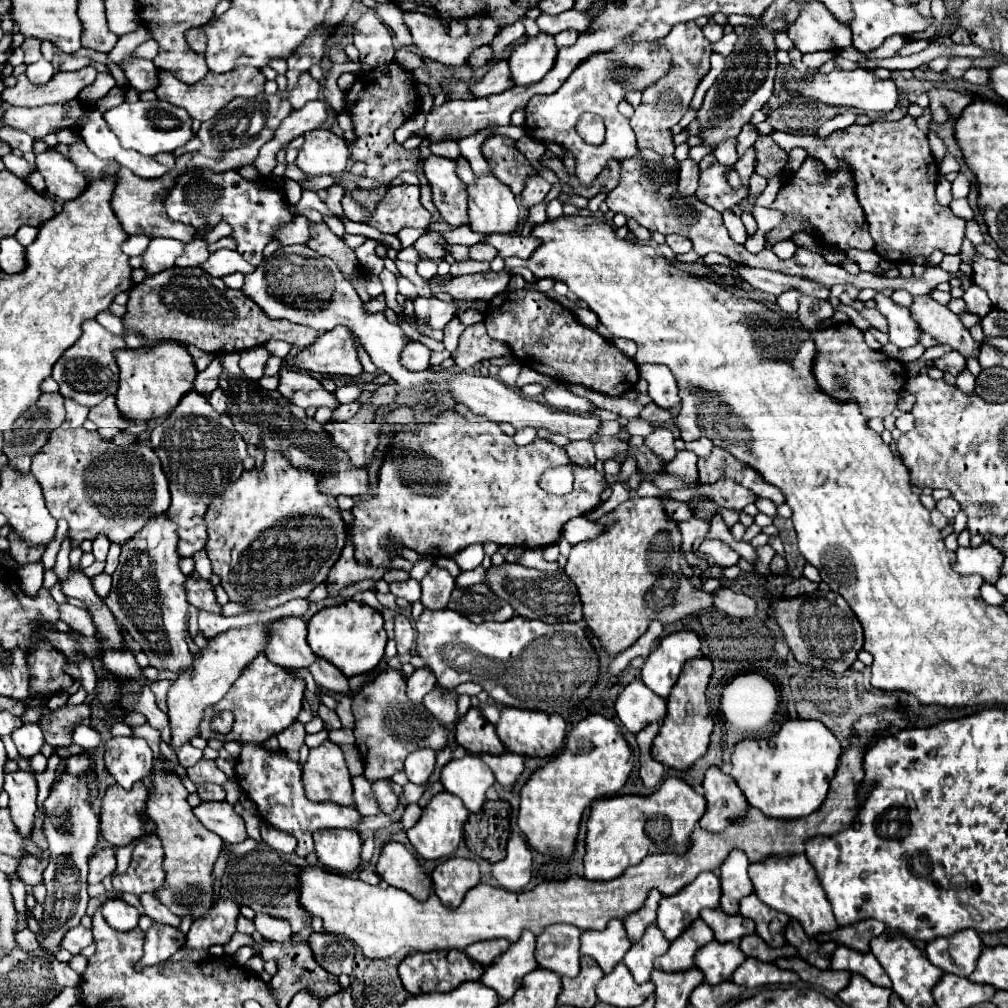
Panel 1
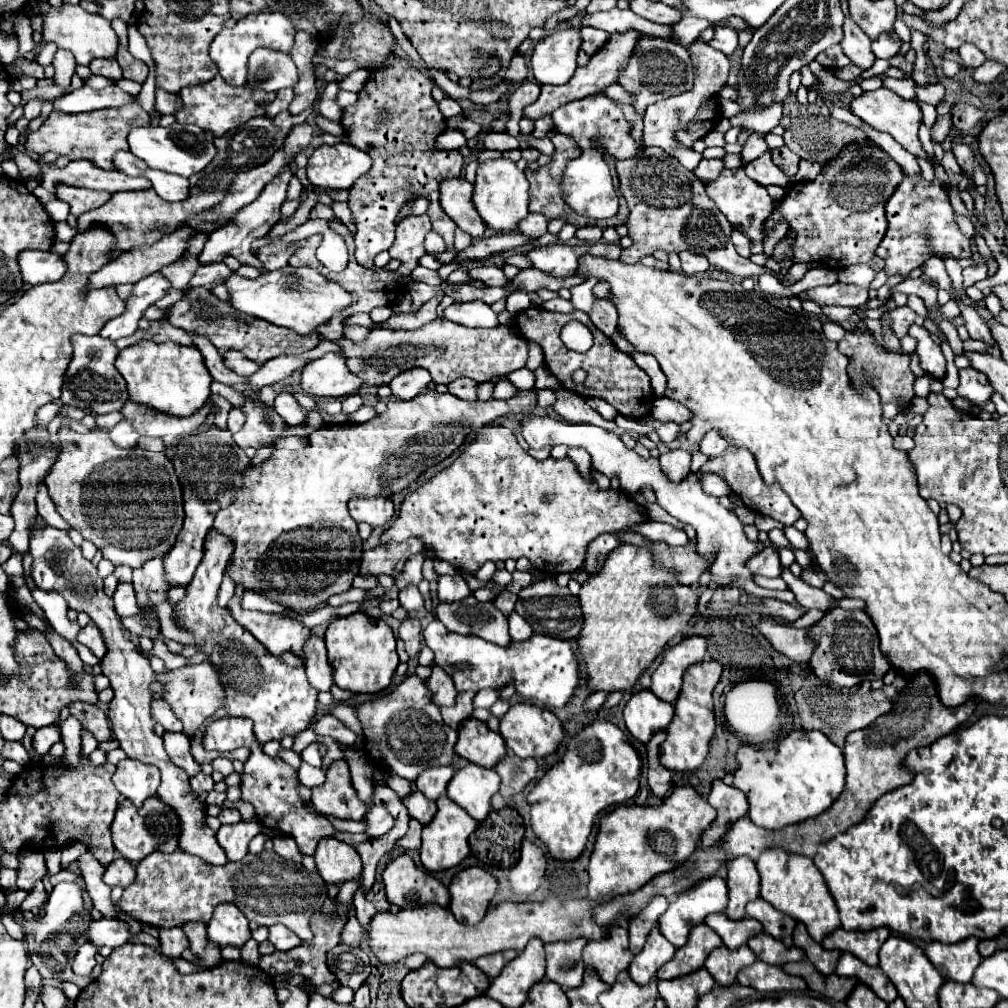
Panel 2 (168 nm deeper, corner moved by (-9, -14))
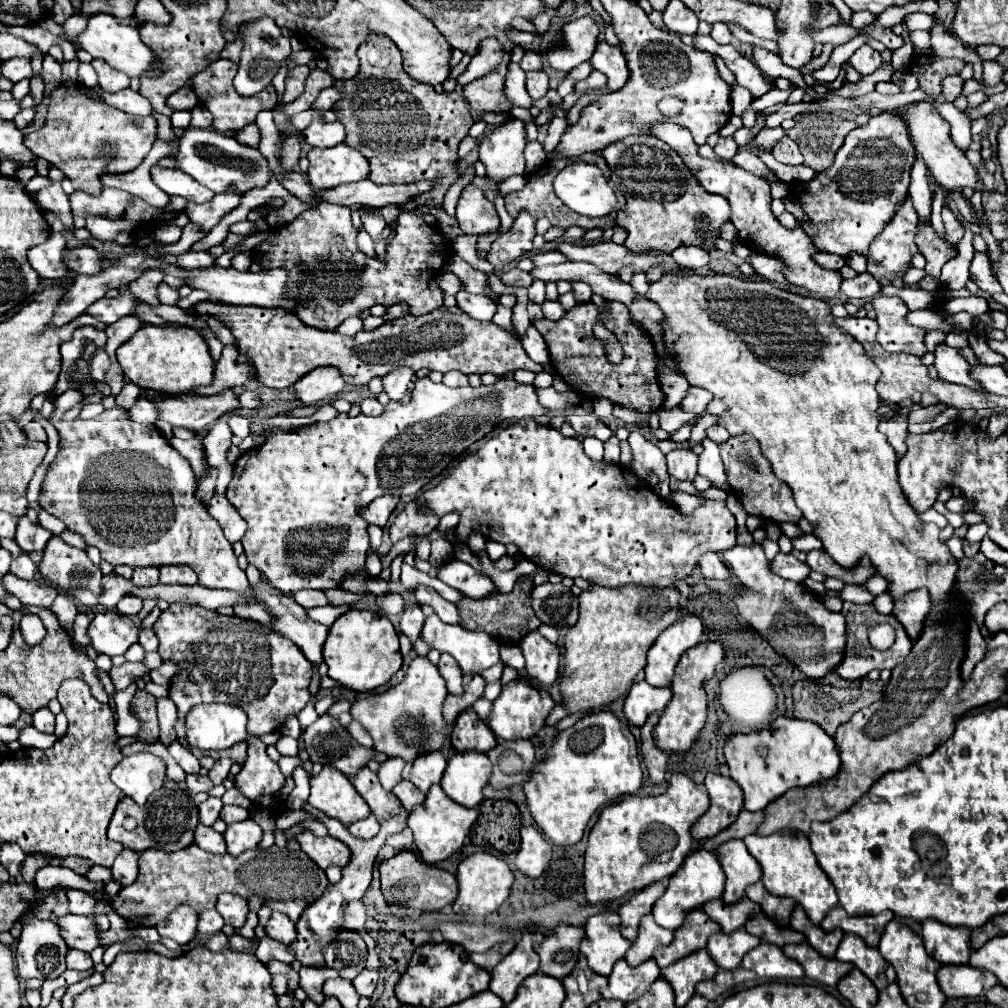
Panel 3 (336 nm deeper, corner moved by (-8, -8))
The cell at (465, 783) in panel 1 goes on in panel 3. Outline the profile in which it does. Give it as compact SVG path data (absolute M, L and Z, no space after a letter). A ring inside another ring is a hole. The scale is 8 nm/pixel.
M457 752L457 754L453 754L449 758L447 772L443 774L443 780L441 780L441 788L457 804L461 804L465 808L479 808L479 804L483 802L481 790L489 782L489 776L491 776L491 762L489 762L487 754L481 754L481 752Z

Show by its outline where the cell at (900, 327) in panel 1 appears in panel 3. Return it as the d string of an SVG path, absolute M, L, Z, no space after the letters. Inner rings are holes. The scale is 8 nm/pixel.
M947 344L937 346L935 350L935 366L939 370L939 378L951 382L951 384L961 384L967 388L975 388L977 392L983 392L975 380L971 380L971 364L959 354L959 350L949 348Z

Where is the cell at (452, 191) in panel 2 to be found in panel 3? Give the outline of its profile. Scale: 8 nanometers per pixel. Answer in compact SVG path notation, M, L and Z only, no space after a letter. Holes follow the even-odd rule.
M475 184L467 186L457 204L457 222L463 234L491 234L497 232L501 222L491 200Z

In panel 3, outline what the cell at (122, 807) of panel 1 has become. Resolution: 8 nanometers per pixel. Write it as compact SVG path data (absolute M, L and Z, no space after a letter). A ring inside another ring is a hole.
M159 788L149 796L145 806L139 806L131 798L125 796L117 804L117 810L111 818L107 834L111 840L115 840L115 842L119 842L125 848L131 848L135 852L143 852L149 848L163 850L163 852L177 852L177 850L187 848L189 844L193 844L193 832L195 832L197 824L199 824L199 808L193 802L191 792L181 790L181 788ZM129 816L133 816L137 820L137 828L131 832L123 828L123 822Z

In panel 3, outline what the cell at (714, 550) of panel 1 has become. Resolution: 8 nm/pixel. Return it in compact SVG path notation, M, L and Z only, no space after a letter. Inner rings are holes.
M781 552L771 562L771 570L775 574L779 574L787 580L795 580L795 582L803 582L811 572L811 568L807 568L807 564L799 562L793 554L781 554Z

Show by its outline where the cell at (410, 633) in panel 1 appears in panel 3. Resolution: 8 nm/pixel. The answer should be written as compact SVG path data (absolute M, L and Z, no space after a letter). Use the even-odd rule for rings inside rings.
M411 606L411 608L405 608L403 616L401 616L401 632L411 640L415 642L419 638L419 632L423 628L423 622L425 622L425 614L421 612L421 606Z

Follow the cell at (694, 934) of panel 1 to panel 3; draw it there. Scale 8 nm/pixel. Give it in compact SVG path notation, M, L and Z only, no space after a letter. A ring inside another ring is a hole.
M695 910L687 914L687 920L675 930L675 938L669 946L657 948L653 958L657 960L659 968L673 964L675 960L685 958L687 954L701 950L707 946L707 938L719 932L719 924L715 924L703 910Z

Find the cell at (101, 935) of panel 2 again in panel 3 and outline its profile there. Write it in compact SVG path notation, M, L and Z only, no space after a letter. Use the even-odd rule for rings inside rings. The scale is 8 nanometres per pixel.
M61 916L55 918L55 924L59 924L59 930L63 932L63 940L67 940L69 950L81 950L91 952L95 946L99 946L97 936L99 932L93 926L91 916Z

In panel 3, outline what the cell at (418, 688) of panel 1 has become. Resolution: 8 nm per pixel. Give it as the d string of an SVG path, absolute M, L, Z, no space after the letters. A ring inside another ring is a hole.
M447 652L441 654L439 672L445 678L447 688L449 688L451 694L463 694L463 686L461 686L461 676L463 674L461 674L461 668L459 668L459 664L455 664L453 656L447 656Z

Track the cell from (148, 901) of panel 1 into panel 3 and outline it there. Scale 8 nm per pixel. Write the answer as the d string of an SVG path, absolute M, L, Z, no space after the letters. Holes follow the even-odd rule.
M203 910L201 916L199 916L197 936L195 936L194 940L199 943L205 942L209 940L213 934L221 932L221 928L223 928L223 918L219 916L219 912L217 912L217 910Z

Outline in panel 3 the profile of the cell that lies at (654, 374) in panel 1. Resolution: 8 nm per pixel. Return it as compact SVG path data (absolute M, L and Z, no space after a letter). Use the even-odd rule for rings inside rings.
M689 386L687 396L681 402L681 408L685 412L693 412L693 414L701 416L709 402L711 402L711 392L707 392L705 388L699 388L699 386Z

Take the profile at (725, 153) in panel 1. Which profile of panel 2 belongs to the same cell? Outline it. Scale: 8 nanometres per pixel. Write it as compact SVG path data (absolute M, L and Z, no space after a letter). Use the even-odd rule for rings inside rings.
M752 134L752 136L748 138L748 142L746 142L746 146L744 146L744 148L742 148L742 152L740 152L742 168L744 168L748 162L752 162L754 158L762 156L766 150L768 150L768 146L766 146L764 138L762 138L760 134Z

